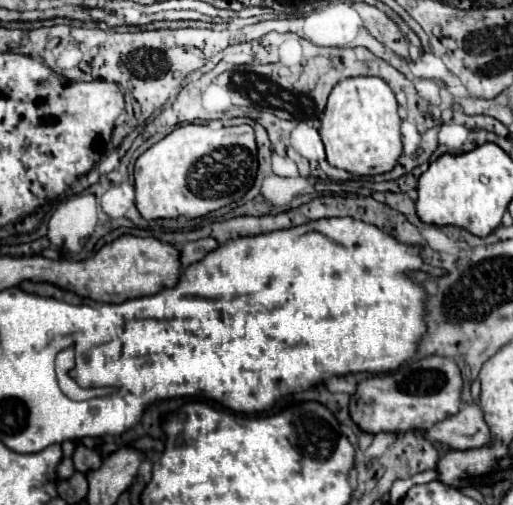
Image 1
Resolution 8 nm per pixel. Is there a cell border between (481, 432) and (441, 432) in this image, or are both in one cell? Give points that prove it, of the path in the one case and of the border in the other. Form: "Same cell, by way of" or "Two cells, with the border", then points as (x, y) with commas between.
Same cell, by way of (475, 442)

